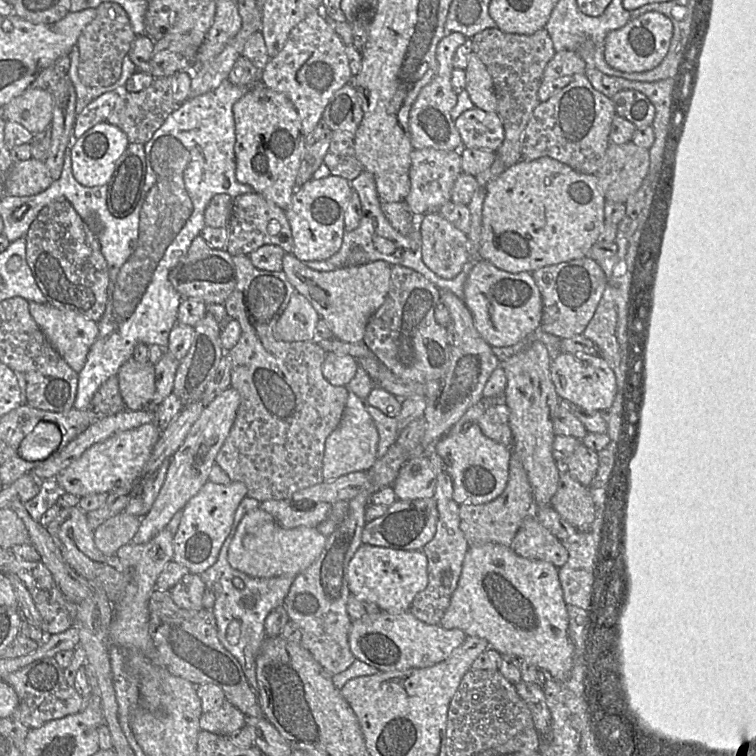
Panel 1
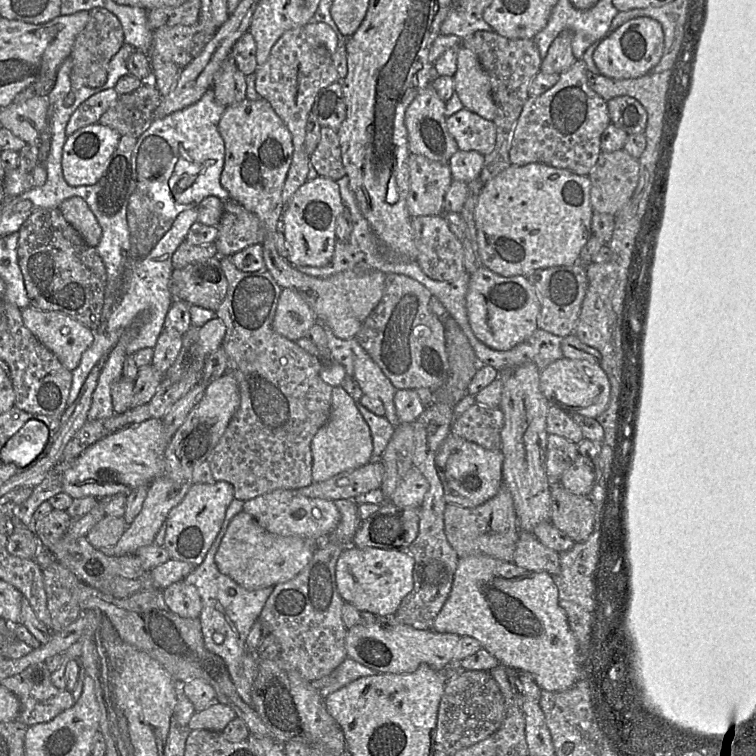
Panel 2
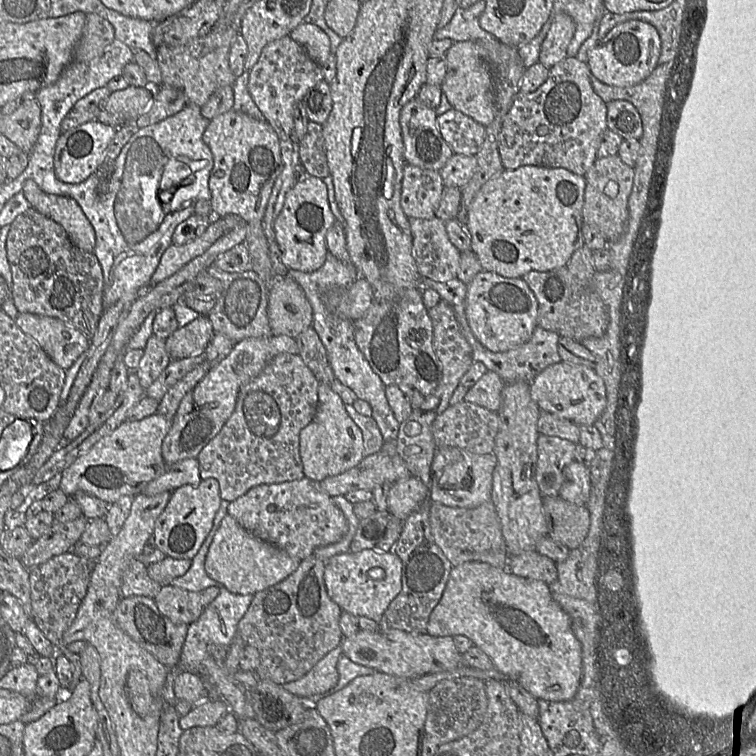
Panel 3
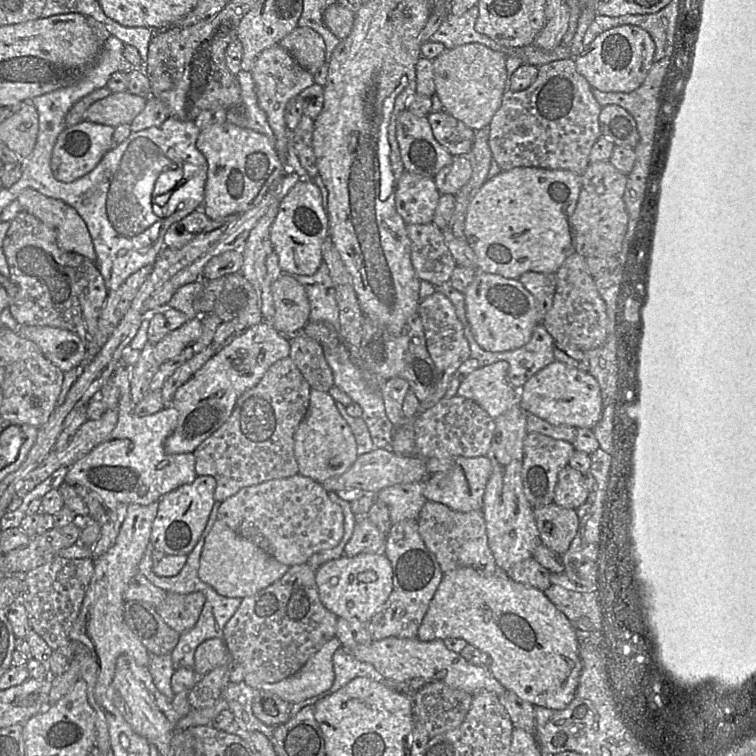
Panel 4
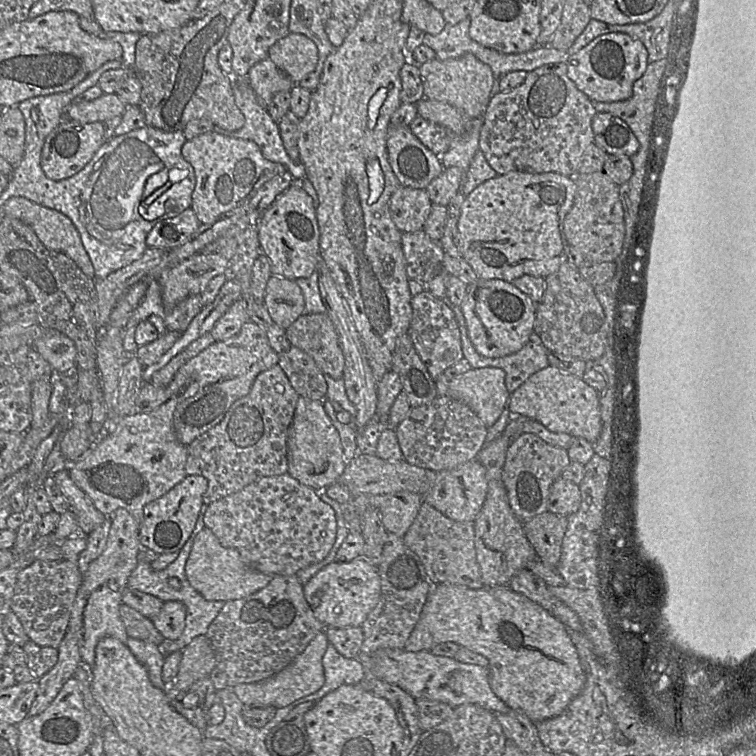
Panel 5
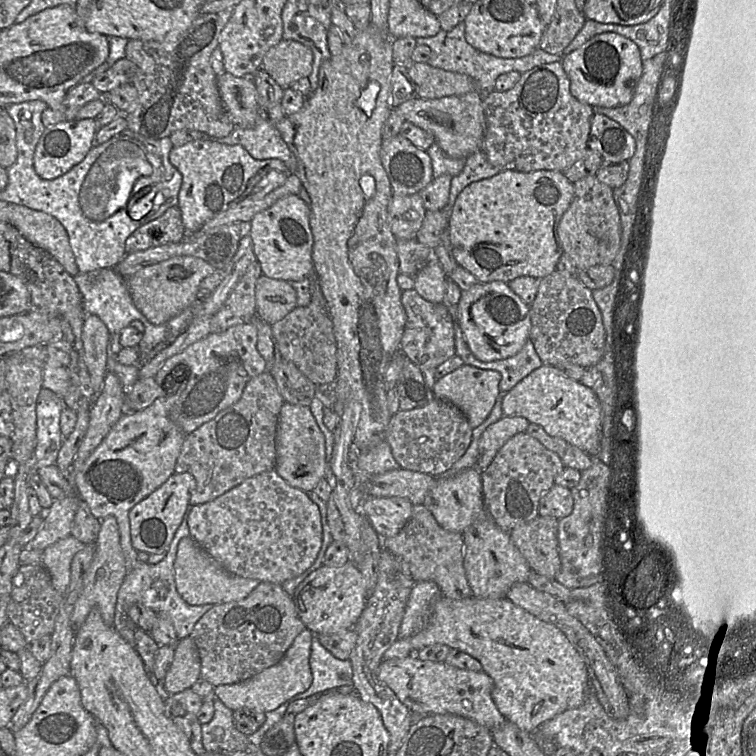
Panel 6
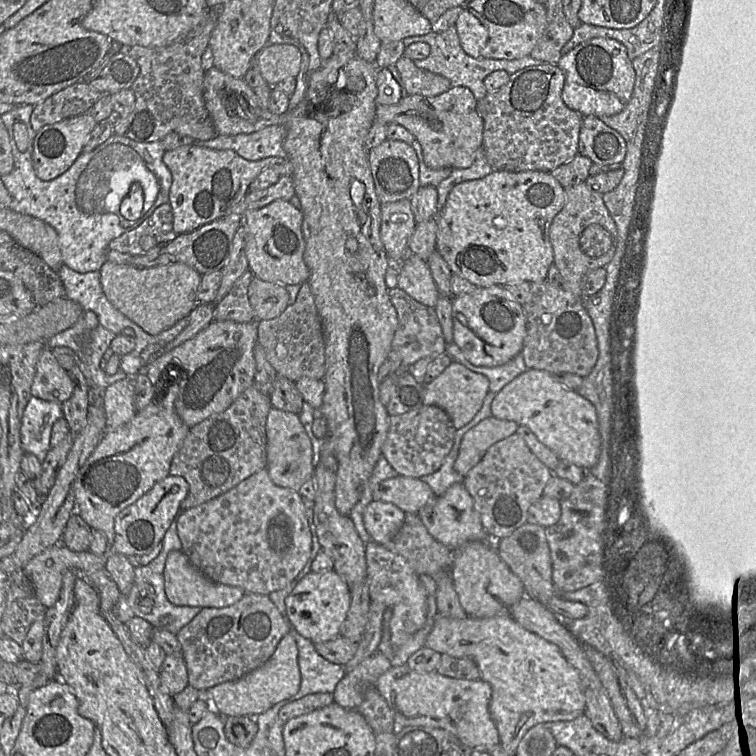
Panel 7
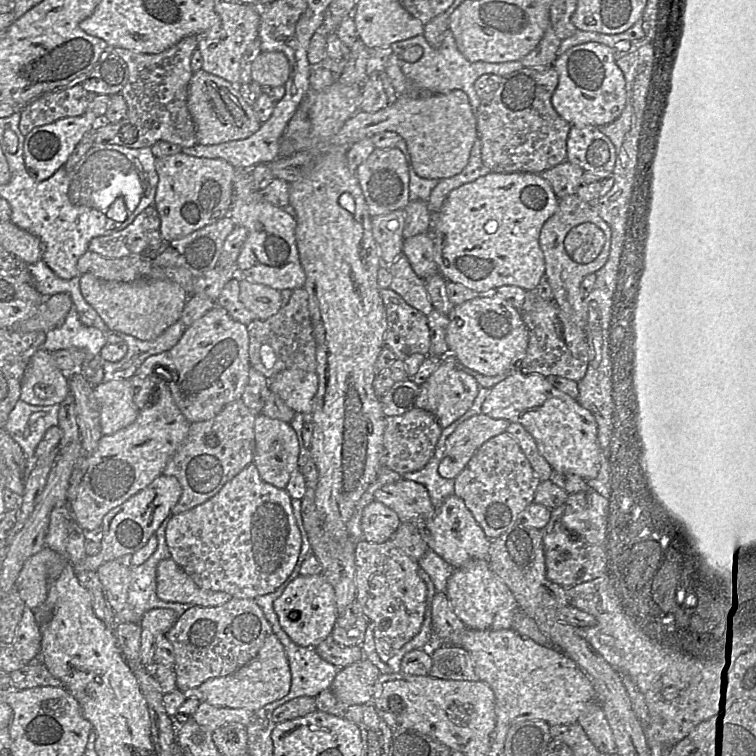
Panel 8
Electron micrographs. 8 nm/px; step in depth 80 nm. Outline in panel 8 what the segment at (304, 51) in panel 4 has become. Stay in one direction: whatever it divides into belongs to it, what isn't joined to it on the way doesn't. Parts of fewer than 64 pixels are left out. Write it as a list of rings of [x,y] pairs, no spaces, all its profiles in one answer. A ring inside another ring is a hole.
[[[261,51],[252,64],[252,80],[263,89],[284,85],[289,74],[289,61],[282,52]]]

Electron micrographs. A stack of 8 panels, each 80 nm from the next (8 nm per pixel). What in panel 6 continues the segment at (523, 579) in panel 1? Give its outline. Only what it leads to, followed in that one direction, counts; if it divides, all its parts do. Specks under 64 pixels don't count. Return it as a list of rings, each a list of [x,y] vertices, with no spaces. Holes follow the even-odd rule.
[[[440,596],[432,606],[432,613],[424,628],[418,633],[397,640],[385,653],[384,660],[404,658],[411,652],[433,645],[447,645],[477,659],[482,670],[493,680],[492,699],[504,718],[522,731],[533,733],[543,723],[560,713],[581,706],[587,695],[587,672],[577,650],[555,627],[549,625],[506,597],[499,599],[468,597],[453,600]]]

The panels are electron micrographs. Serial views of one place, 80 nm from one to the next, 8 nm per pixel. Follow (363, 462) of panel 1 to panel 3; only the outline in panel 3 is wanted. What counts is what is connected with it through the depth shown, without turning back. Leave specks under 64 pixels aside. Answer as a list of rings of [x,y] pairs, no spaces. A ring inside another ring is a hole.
[[[319,385],[316,414],[300,432],[299,450],[304,475],[313,482],[321,482],[328,477],[342,474],[365,458],[362,432],[347,413],[346,405],[332,390],[331,385]]]

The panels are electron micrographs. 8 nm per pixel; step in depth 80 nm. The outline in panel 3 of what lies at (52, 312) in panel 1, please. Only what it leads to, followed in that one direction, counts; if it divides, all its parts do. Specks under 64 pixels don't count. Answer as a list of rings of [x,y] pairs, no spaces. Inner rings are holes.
[[[18,312],[16,323],[64,370],[69,369],[90,345],[81,331],[58,318]]]

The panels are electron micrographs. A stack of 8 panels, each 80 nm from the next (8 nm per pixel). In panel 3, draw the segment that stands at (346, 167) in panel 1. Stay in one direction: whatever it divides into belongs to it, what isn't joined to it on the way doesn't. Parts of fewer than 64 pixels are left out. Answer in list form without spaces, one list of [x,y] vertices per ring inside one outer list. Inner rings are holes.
[[[309,121],[306,133],[299,141],[299,158],[302,169],[309,175],[321,179],[330,176],[322,125]]]

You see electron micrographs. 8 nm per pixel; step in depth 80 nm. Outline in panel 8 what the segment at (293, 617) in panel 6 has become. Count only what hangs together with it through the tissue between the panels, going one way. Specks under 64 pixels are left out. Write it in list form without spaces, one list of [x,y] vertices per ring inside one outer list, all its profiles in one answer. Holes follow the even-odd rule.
[[[232,598],[214,607],[194,605],[165,634],[174,648],[177,688],[197,689],[209,679],[234,673],[258,654],[270,634],[274,634],[271,624],[254,599]]]

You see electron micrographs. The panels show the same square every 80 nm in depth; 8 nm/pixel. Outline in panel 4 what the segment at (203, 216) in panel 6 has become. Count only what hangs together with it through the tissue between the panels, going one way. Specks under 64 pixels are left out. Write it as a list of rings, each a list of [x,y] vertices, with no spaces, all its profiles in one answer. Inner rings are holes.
[[[227,120],[202,130],[196,147],[207,160],[208,170],[201,210],[211,221],[232,214],[243,214],[252,209],[261,202],[271,185],[287,173],[282,158],[268,137]]]

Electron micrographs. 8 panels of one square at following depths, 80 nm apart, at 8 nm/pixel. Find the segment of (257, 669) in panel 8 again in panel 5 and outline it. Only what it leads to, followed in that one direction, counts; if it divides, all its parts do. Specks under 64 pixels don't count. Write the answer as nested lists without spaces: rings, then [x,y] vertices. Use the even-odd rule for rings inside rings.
[[[325,632],[318,633],[286,668],[277,674],[254,683],[239,684],[232,687],[244,705],[261,704],[273,706],[277,709],[288,706],[295,701],[318,691],[325,682],[322,658],[328,648],[329,641]]]

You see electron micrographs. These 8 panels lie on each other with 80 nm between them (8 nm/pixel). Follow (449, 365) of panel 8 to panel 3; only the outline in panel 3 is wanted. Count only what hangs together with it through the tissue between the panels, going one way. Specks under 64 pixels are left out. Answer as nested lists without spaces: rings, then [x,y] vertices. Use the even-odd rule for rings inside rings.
[[[488,370],[475,385],[467,390],[464,401],[497,412],[500,408],[501,393],[505,384],[496,372]]]

